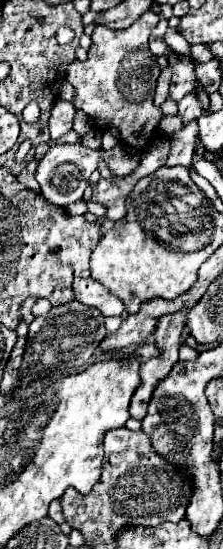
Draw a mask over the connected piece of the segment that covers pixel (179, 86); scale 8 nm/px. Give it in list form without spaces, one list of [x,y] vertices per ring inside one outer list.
[[[168,50],[166,54],[170,54],[166,58],[168,58],[168,64],[170,64],[172,72],[174,72],[172,74],[172,84],[170,84],[170,98],[176,100],[176,102],[180,102],[198,84],[196,70],[194,70],[194,64],[190,62],[188,56],[178,54],[174,50]]]

